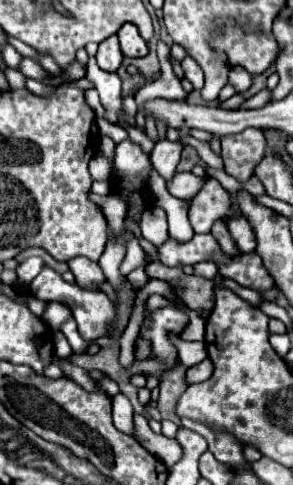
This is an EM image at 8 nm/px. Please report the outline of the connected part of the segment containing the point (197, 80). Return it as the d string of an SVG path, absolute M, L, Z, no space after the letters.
M187 55L187 57L181 61L181 67L183 67L185 77L191 81L191 85L193 85L195 89L201 89L201 87L203 87L203 69L199 67L199 63L197 63L193 57Z

